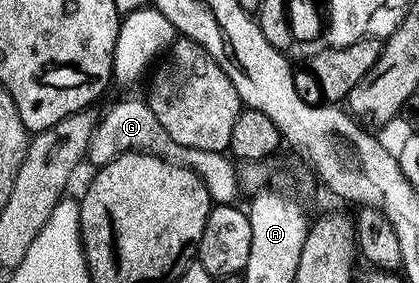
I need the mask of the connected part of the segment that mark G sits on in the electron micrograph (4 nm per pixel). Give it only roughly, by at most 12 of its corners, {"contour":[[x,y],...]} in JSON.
{"contour":[[146,99],[119,100],[86,159],[144,152],[193,170],[215,204],[235,204],[240,173],[222,152],[181,146]]}

